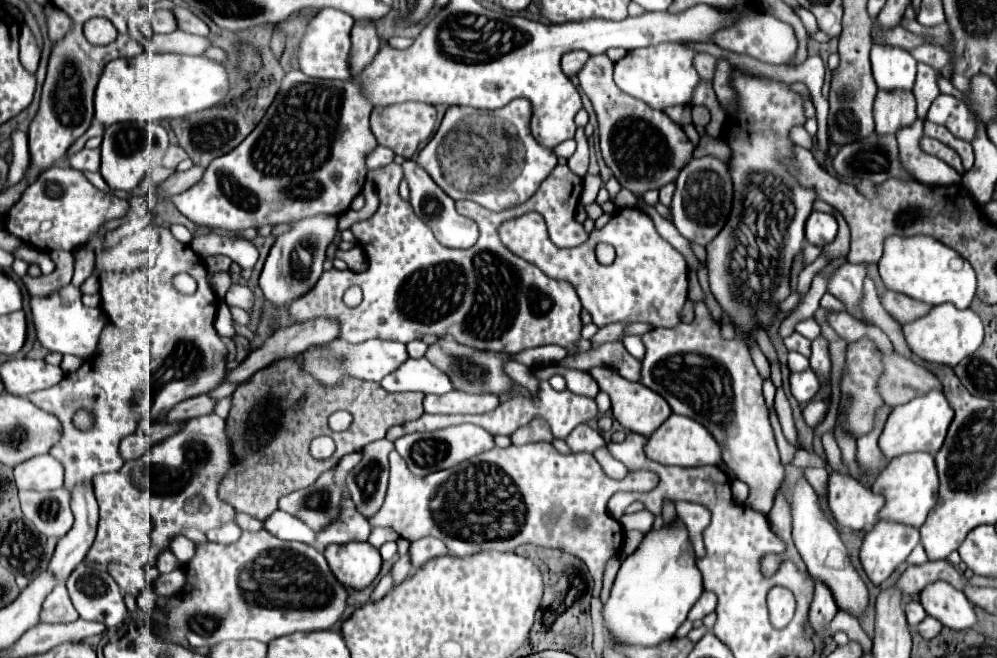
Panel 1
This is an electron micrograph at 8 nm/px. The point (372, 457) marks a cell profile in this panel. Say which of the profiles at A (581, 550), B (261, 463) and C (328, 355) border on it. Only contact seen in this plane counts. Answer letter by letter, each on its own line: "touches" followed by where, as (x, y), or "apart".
A: touches (386, 485)
B: touches (371, 442)
C: apart

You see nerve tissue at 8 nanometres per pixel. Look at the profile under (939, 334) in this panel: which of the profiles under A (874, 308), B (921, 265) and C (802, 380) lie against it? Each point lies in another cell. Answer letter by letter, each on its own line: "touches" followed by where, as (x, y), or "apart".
A: touches (905, 340)
B: touches (952, 304)
C: apart

